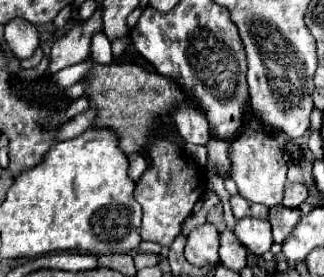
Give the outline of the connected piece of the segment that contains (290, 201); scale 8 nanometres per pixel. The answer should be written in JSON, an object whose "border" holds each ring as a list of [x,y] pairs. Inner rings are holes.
{"border":[[[289,182],[287,186],[285,186],[285,192],[283,192],[283,204],[285,206],[299,206],[301,202],[305,202],[307,200],[307,188],[303,186],[303,184],[299,184],[299,182]]]}

